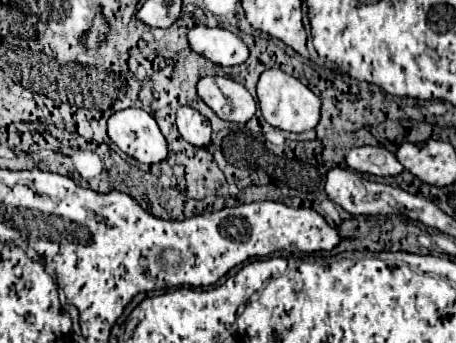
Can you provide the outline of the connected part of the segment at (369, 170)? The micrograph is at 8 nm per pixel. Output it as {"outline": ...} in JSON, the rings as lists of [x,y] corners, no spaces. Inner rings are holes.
{"outline":[[[380,146],[352,148],[350,154],[346,156],[346,164],[352,170],[358,170],[362,174],[372,174],[372,176],[382,176],[382,178],[398,176],[400,172],[404,172],[404,166],[398,162],[396,154]]]}

